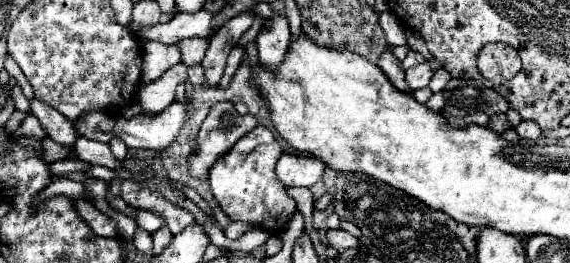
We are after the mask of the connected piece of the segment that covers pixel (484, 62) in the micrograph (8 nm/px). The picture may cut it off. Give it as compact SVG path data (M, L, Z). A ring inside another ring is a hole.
M489 43L481 49L477 57L479 71L485 79L497 83L505 83L517 75L521 69L521 57L519 53L503 43Z

